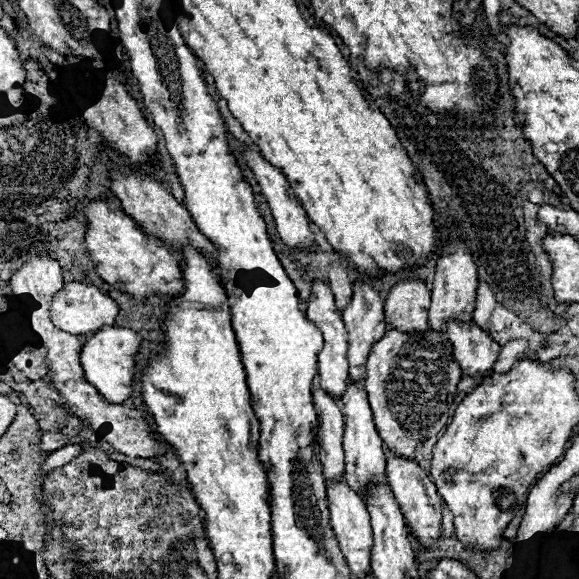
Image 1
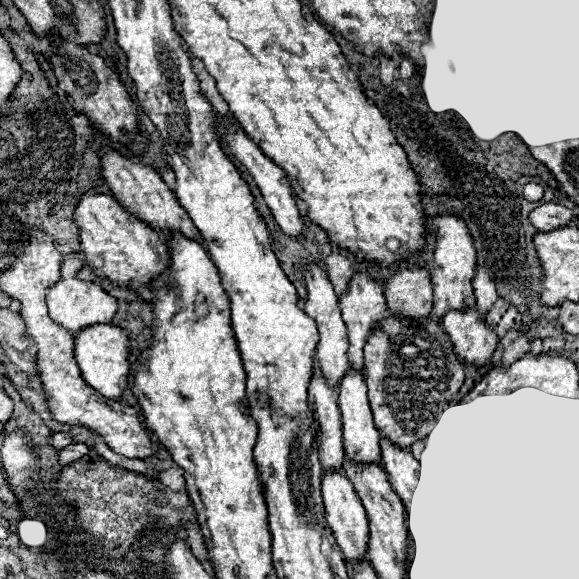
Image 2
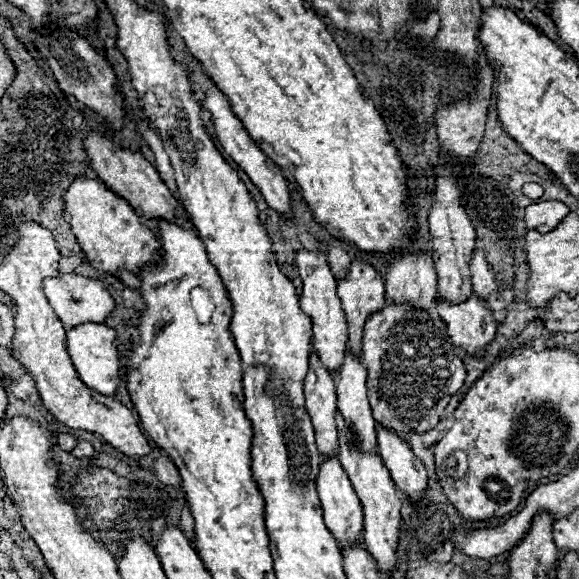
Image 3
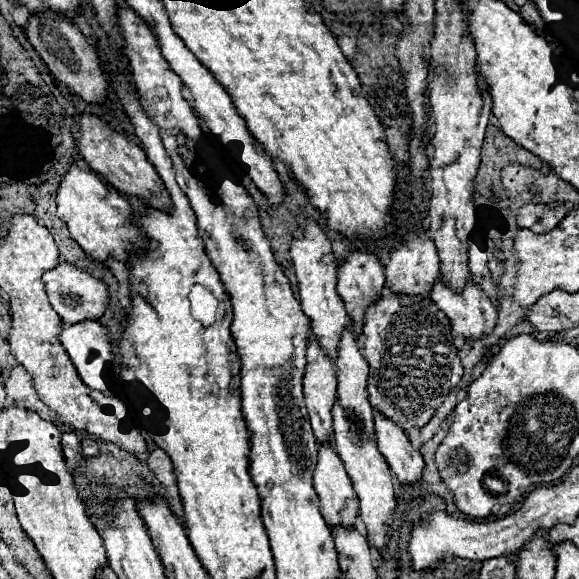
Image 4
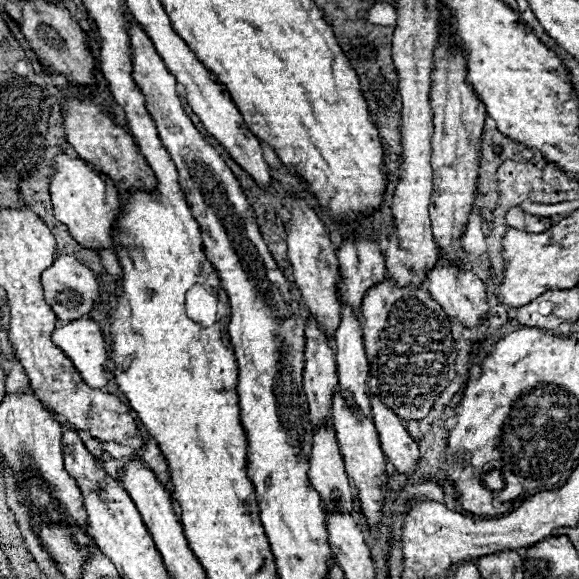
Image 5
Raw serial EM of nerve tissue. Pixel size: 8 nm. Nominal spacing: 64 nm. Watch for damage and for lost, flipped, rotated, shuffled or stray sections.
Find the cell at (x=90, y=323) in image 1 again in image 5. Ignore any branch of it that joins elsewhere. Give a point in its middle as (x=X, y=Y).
(x=71, y=288)

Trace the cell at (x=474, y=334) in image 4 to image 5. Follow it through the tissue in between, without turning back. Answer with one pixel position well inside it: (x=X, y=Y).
(x=461, y=292)

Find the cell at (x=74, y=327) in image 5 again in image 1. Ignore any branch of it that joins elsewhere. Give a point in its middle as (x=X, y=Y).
(x=108, y=358)

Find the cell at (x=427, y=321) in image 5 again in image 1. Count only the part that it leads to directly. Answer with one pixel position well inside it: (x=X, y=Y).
(x=411, y=380)

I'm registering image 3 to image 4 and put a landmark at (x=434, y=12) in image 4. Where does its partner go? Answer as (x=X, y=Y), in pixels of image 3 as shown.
(x=434, y=12)

